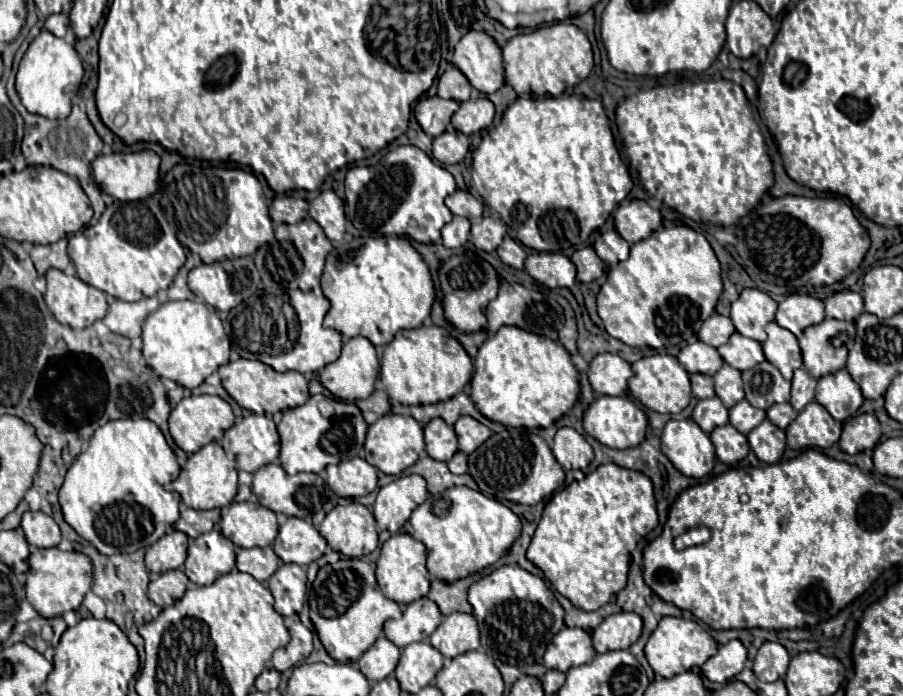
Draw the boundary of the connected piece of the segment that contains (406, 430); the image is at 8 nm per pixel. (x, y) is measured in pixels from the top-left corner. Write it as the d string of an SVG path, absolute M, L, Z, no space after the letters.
M385 414L377 422L373 422L367 430L365 440L365 460L375 466L377 470L385 474L401 474L405 468L415 464L419 450L425 448L423 440L417 438L417 434L423 434L421 424L413 416L399 416L399 414Z

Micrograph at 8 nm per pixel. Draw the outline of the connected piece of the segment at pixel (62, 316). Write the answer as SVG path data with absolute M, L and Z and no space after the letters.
M49 270L45 302L53 316L71 328L87 328L107 314L107 294L77 276Z

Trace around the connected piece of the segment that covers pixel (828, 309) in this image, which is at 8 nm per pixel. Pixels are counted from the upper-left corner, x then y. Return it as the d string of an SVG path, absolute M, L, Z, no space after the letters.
M841 290L825 300L825 316L853 322L863 312L863 298L857 292Z

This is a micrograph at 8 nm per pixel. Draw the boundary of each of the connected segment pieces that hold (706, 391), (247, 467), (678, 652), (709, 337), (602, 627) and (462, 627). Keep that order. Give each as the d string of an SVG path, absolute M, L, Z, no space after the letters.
M689 374L689 378L691 378L691 388L693 388L695 398L711 398L711 396L715 396L711 376L707 376L707 374Z
M251 414L243 418L243 422L235 424L233 428L225 432L222 442L222 446L228 446L229 450L235 454L237 470L245 470L245 472L255 472L261 466L275 462L279 456L279 434L277 434L275 422L267 416Z
M663 616L649 636L649 642L645 644L645 658L655 674L663 678L671 678L675 674L687 672L695 666L701 666L707 658L711 658L719 650L719 644L701 628L699 622L687 620L687 618L675 618L675 616Z
M713 314L711 318L707 318L703 322L703 326L697 332L697 336L699 336L701 342L717 348L717 346L725 344L733 332L735 332L735 326L733 326L733 322L727 316Z
M617 612L607 616L593 632L593 648L603 654L609 650L627 650L641 636L643 622L635 612Z
M453 612L443 618L439 628L431 634L431 646L445 658L455 658L479 648L479 626L473 614Z

